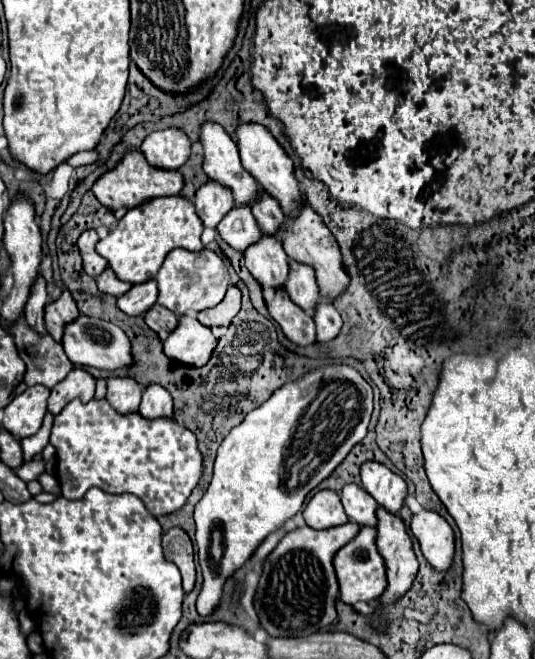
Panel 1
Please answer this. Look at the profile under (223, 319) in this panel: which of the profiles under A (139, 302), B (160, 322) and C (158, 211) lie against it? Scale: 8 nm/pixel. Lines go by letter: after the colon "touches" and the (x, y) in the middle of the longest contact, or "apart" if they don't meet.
A: apart
B: apart
C: apart

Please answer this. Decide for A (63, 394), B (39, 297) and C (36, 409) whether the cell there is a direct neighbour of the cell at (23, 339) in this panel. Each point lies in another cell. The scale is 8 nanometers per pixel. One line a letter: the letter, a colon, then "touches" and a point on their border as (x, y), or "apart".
A: touches (62, 379)
B: touches (33, 327)
C: touches (40, 384)

